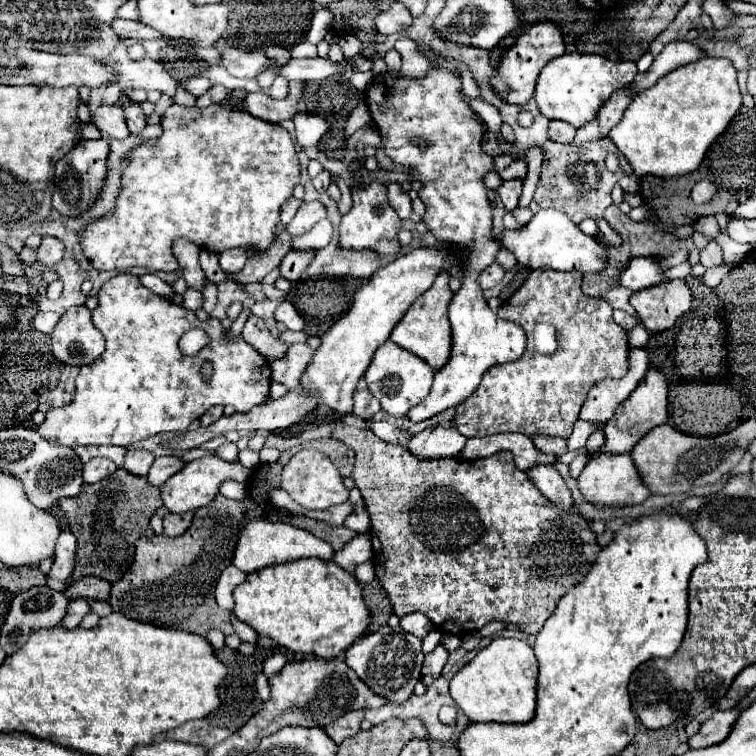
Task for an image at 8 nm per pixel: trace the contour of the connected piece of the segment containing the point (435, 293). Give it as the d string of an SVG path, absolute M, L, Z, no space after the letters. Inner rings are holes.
M443 270L435 278L433 286L411 304L405 318L401 318L401 322L395 326L395 330L391 334L393 342L397 342L401 348L423 358L433 370L441 370L451 356L453 342L451 342L451 324L447 318L447 306L449 306L451 298L453 298L453 292L449 290L449 274Z

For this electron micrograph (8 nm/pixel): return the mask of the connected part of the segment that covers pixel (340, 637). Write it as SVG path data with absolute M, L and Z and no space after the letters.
M317 558L295 560L287 564L267 566L251 572L247 580L235 588L235 614L241 622L269 636L277 646L297 654L313 654L321 660L333 660L345 652L357 638L369 634L371 612L361 596L361 586L351 572L341 570L335 562L321 562Z

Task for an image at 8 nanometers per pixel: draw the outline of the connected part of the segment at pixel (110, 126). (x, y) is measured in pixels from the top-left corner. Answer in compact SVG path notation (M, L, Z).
M101 106L101 108L97 108L93 124L101 130L103 136L109 136L115 140L123 140L129 136L123 106Z

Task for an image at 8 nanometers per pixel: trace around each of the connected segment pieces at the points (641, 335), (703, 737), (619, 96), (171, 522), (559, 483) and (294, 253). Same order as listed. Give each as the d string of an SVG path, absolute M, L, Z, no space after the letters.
M635 326L635 328L627 330L627 334L629 334L629 344L637 346L637 348L645 346L647 340L649 340L649 332L643 326Z
M737 708L715 712L715 716L711 716L705 724L701 724L701 730L693 738L689 738L689 746L691 748L707 748L707 746L723 742L729 736L737 718L739 718Z
M617 90L599 110L597 122L599 122L599 134L601 138L607 138L609 130L621 120L625 108L631 104L631 96L625 94L625 90Z
M169 512L163 518L165 534L167 536L179 536L179 534L183 534L189 528L191 520L193 520L193 512L185 512L185 514L173 514L173 512Z
M541 464L541 466L535 466L535 468L527 470L527 474L551 504L563 508L567 514L575 512L571 492L569 492L569 488L565 486L563 478L559 476L559 472L555 468L551 468L549 464L547 466Z
M289 250L281 262L281 276L291 282L297 282L301 278L303 270L313 260L313 256L315 256L313 250Z

